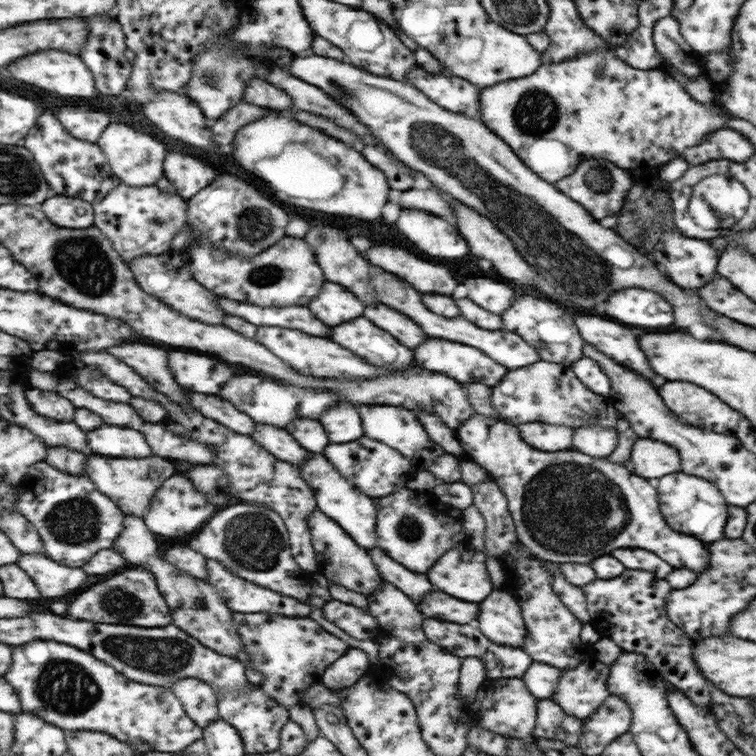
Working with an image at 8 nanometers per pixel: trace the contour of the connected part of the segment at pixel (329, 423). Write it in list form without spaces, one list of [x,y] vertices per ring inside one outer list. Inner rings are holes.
[[[338,404],[334,412],[328,412],[326,416],[320,418],[324,424],[330,443],[352,443],[364,435],[360,414],[354,406],[348,404]]]

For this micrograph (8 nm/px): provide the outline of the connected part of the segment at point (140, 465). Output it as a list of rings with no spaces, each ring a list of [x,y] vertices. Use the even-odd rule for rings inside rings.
[[[94,454],[89,456],[88,466],[88,476],[97,482],[98,489],[113,498],[126,514],[142,519],[151,512],[157,495],[165,488],[167,481],[178,474],[176,464],[172,460],[154,454],[141,459]]]

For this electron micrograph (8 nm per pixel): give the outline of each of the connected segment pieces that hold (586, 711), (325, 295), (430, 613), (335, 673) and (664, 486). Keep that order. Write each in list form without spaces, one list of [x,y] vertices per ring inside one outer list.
[[[600,660],[580,664],[572,670],[561,670],[561,680],[550,699],[557,701],[564,712],[588,718],[610,696],[608,674],[609,665]]]
[[[330,282],[326,284],[326,292],[322,292],[322,296],[314,300],[314,304],[310,304],[310,310],[324,324],[338,326],[342,322],[362,316],[364,304],[340,284]]]
[[[430,592],[422,604],[422,614],[425,618],[438,618],[458,624],[470,624],[478,618],[478,604],[470,604],[464,600],[456,600],[444,592]]]
[[[350,647],[326,668],[320,681],[331,690],[354,685],[360,677],[369,672],[369,664],[366,652]]]
[[[676,472],[656,480],[658,505],[666,524],[676,532],[690,532],[701,542],[716,542],[725,539],[724,526],[729,520],[729,504],[721,490],[713,482],[690,473]]]

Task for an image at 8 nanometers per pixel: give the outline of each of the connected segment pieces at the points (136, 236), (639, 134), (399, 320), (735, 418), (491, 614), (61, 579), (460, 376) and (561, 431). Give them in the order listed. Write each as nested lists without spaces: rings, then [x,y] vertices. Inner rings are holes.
[[[122,182],[105,199],[98,199],[93,204],[97,213],[95,226],[114,241],[126,262],[172,252],[174,238],[189,224],[188,202],[184,197],[178,192],[163,192],[157,185],[135,187]]]
[[[613,50],[584,52],[557,64],[540,66],[530,76],[481,89],[484,124],[498,137],[504,138],[539,177],[553,185],[572,175],[588,159],[609,160],[622,170],[637,172],[638,176],[654,172],[659,165],[682,157],[686,148],[704,142],[712,132],[726,128],[726,111],[720,111],[718,106],[715,102],[706,105],[706,102],[694,99],[667,71],[631,67]]]
[[[384,304],[366,306],[366,316],[370,316],[370,320],[378,320],[378,324],[382,324],[382,328],[386,328],[386,332],[390,332],[392,336],[398,336],[398,340],[402,340],[406,348],[416,348],[428,338],[424,330],[414,320],[410,320],[409,316],[404,316]]]
[[[666,380],[666,384],[658,389],[662,390],[661,396],[666,396],[666,406],[679,417],[682,416],[682,421],[695,427],[708,428],[708,430],[727,435],[735,434],[736,428],[742,419],[743,414],[741,412],[730,408],[728,404],[718,400],[712,392],[708,392],[708,390],[704,390],[704,388],[696,386],[696,384]]]
[[[503,589],[482,602],[482,620],[475,625],[500,645],[520,648],[528,634],[518,602]]]
[[[22,554],[18,564],[40,584],[44,596],[62,598],[88,584],[90,573],[82,568],[60,564],[44,554]]]
[[[430,338],[430,344],[424,344],[422,348],[416,348],[414,352],[418,352],[418,356],[414,356],[414,358],[416,358],[418,364],[422,364],[422,368],[446,374],[446,376],[450,376],[454,380],[462,380],[462,382],[480,382],[480,384],[493,387],[506,376],[506,372],[509,372],[509,368],[500,366],[498,362],[488,358],[478,348],[458,344],[458,342],[450,342],[450,340],[434,340],[434,338]]]
[[[522,424],[518,428],[526,432],[526,440],[530,440],[534,448],[542,448],[544,452],[572,448],[572,428],[558,424]]]

